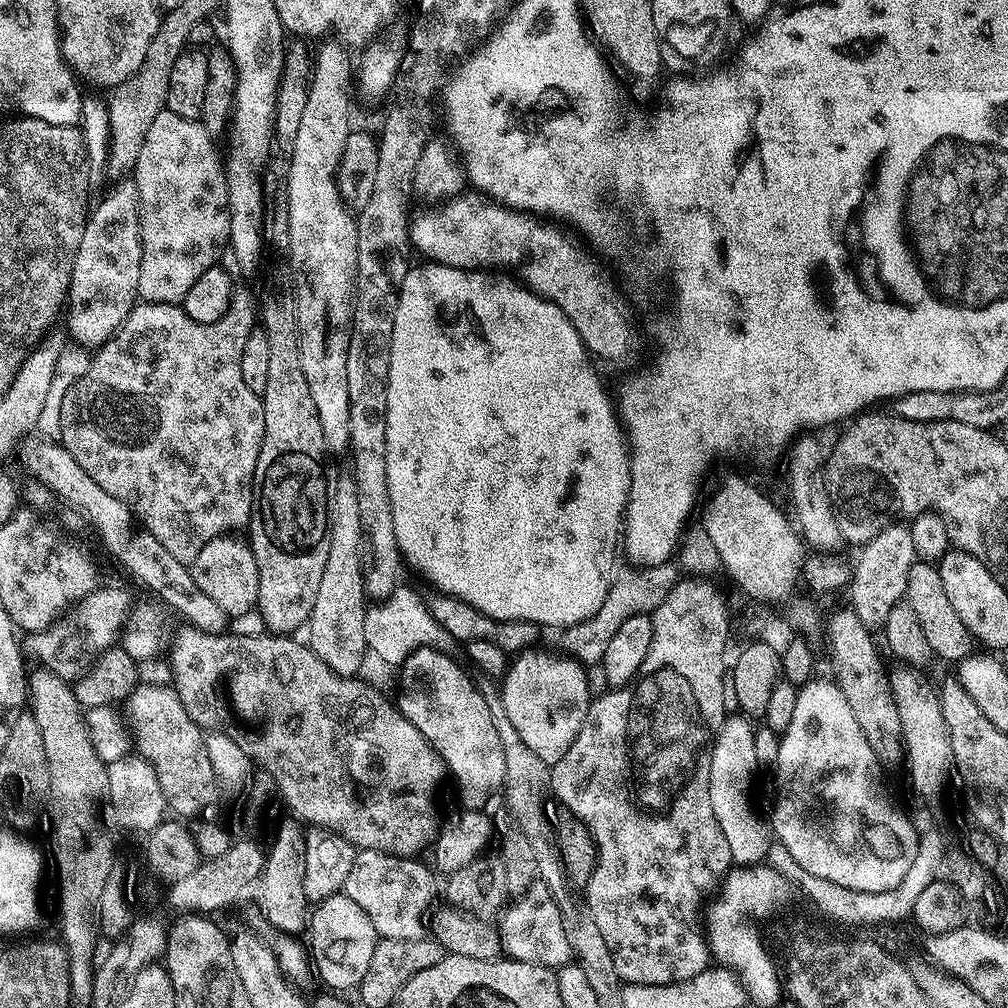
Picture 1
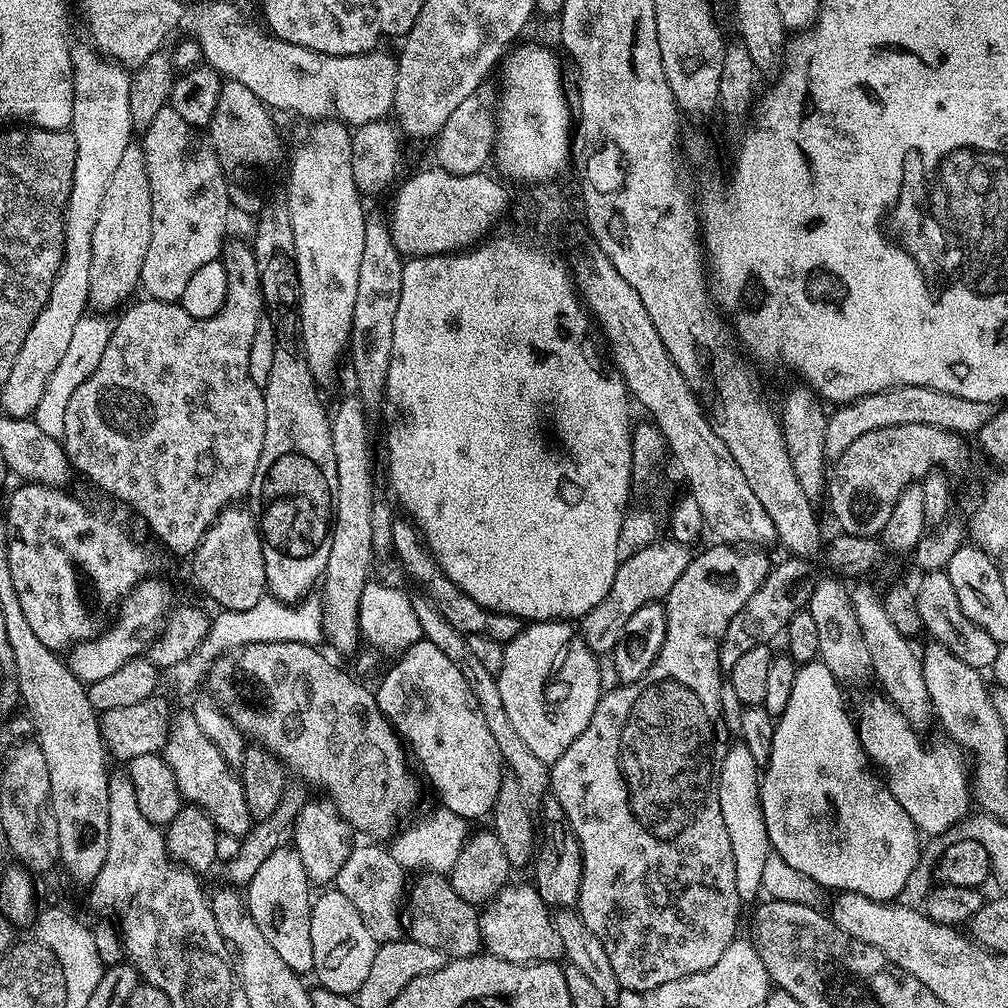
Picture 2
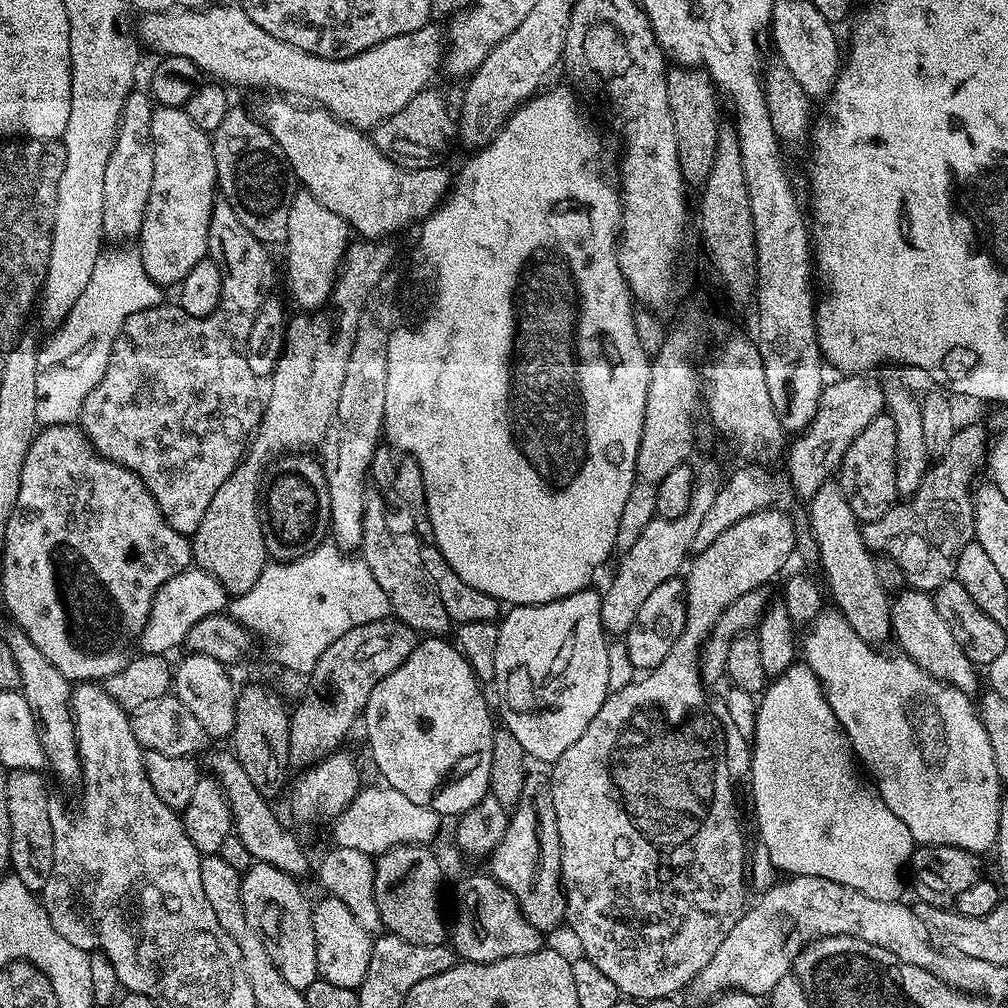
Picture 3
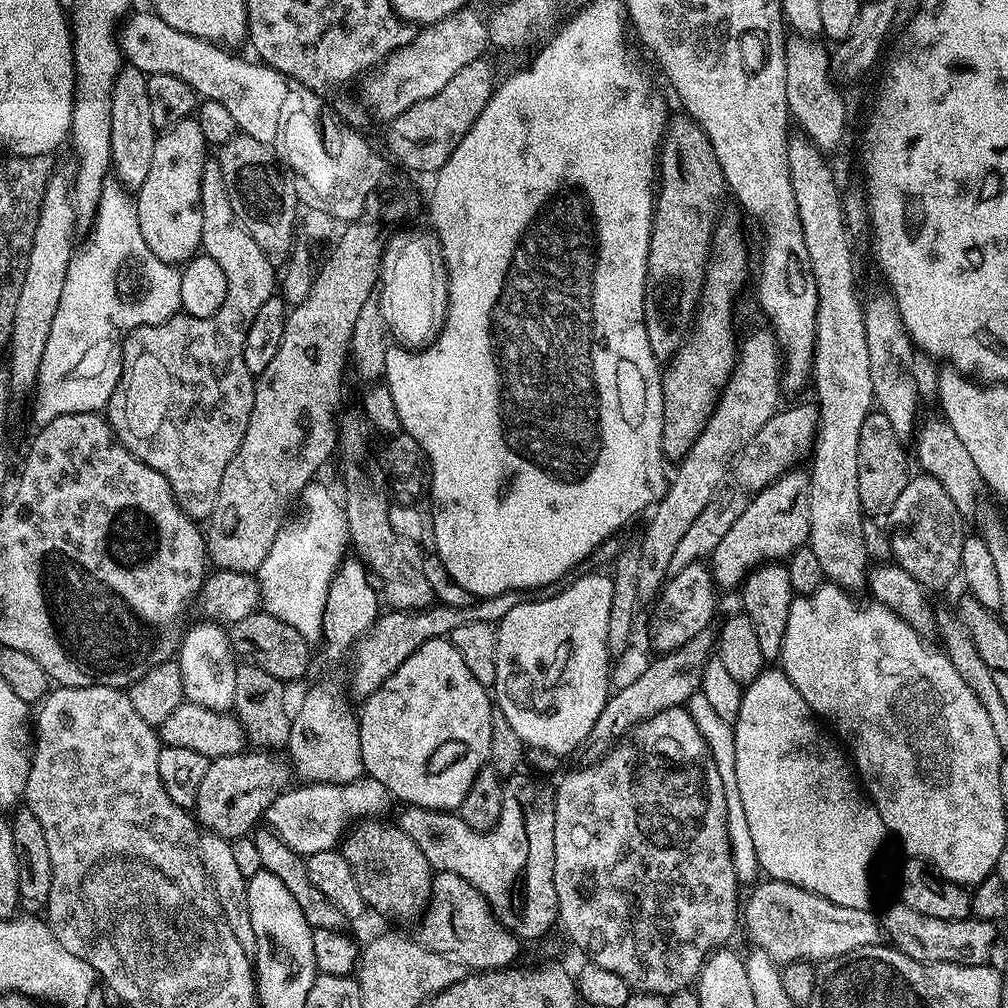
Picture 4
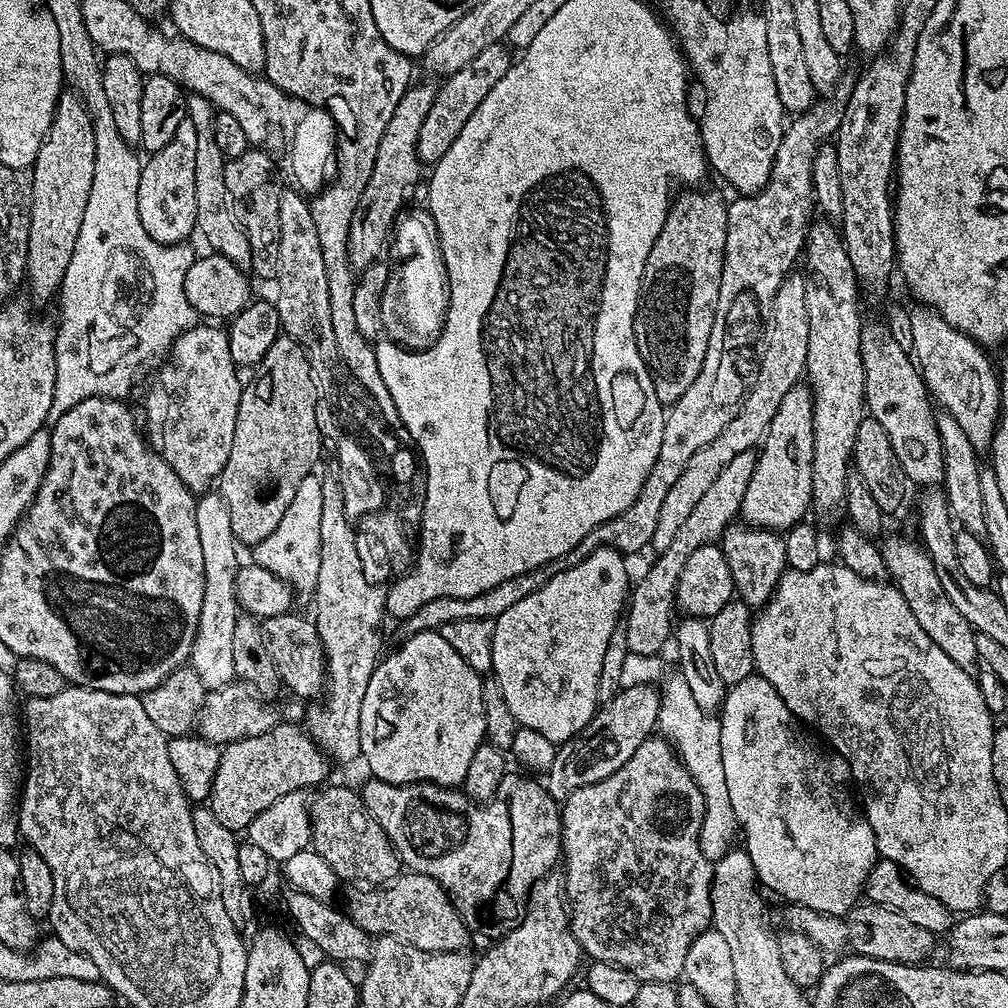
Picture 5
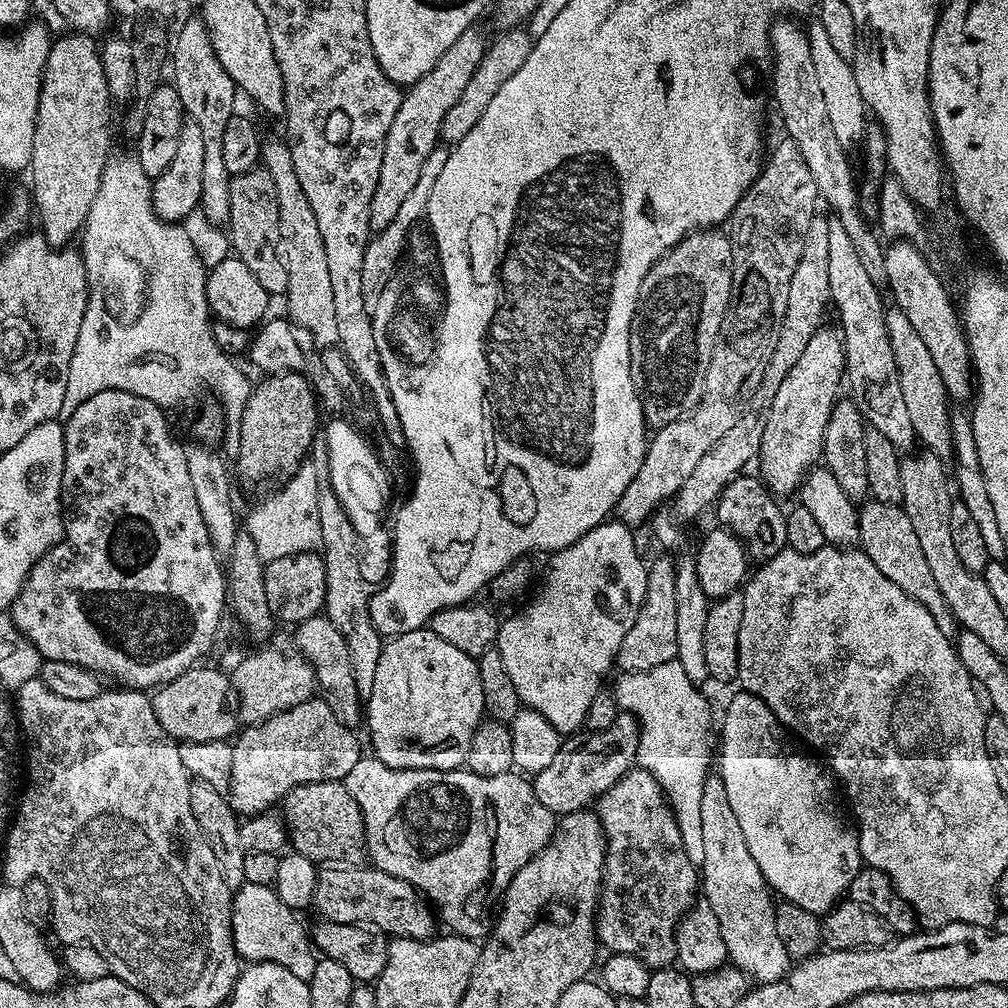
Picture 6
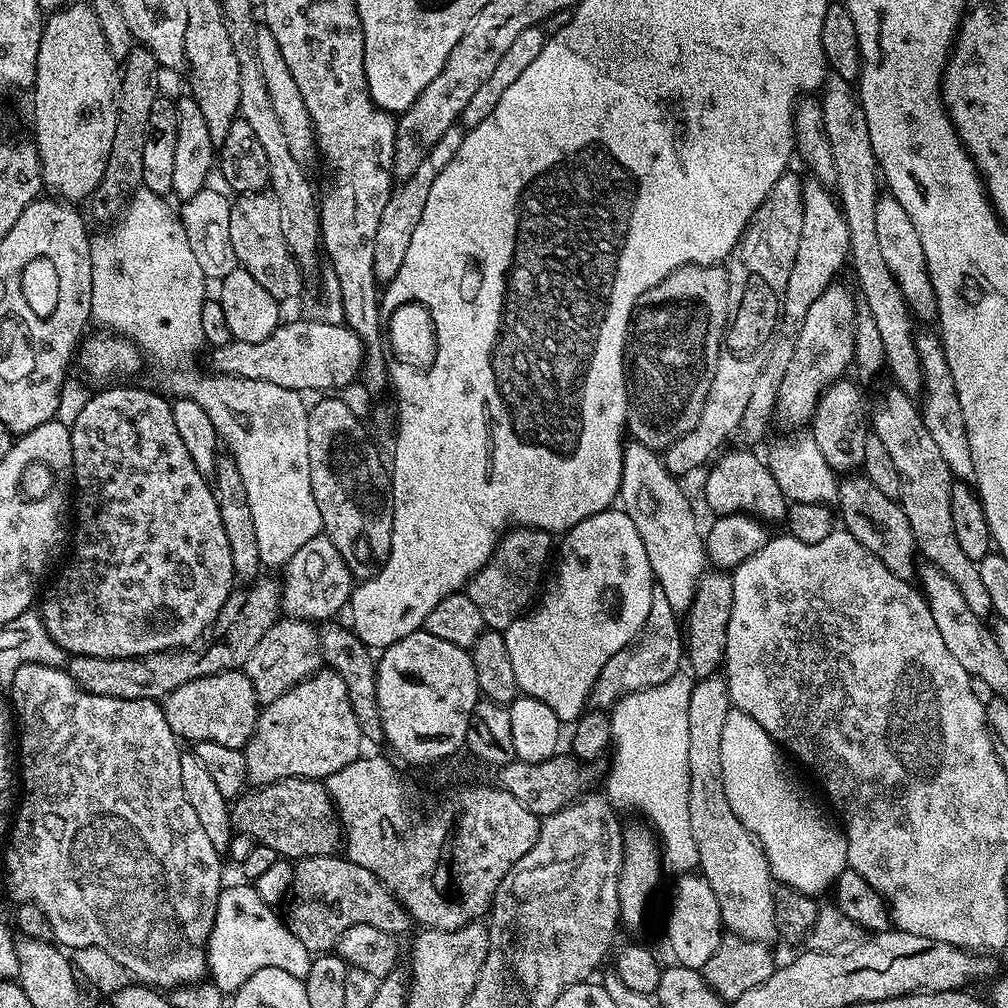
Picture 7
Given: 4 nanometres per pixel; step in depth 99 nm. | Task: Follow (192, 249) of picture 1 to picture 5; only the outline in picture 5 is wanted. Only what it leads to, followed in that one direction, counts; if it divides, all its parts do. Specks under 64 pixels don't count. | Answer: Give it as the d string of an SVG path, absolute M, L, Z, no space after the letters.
M184 120L174 138L157 152L151 153L143 161L138 182L138 218L142 218L142 230L154 238L159 244L182 244L189 239L191 232L197 231L196 205L194 199L194 157L198 150L198 130L194 130L194 122Z

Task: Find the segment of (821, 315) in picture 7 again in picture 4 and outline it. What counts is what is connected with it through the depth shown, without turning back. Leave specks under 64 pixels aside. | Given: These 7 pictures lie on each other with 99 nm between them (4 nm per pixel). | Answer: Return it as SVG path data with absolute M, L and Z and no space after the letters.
M789 470L781 474L780 479L776 480L770 486L766 486L751 497L742 510L740 517L722 534L722 542L718 542L716 549L712 551L710 557L710 567L712 569L712 578L717 589L734 588L739 589L743 584L745 576L758 568L761 564L769 562L780 562L788 558L799 548L808 544L808 535L810 534L810 506L808 505L808 472L796 472Z

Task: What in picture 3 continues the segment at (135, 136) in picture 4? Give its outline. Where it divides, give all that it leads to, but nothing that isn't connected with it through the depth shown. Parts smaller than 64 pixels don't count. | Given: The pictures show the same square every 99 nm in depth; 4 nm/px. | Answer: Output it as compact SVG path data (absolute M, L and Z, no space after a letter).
M132 91L126 106L122 106L114 150L110 150L110 162L106 162L106 174L102 177L102 230L108 242L132 242L139 237L150 186L154 186L154 146L150 138L154 104L147 91L140 91Z

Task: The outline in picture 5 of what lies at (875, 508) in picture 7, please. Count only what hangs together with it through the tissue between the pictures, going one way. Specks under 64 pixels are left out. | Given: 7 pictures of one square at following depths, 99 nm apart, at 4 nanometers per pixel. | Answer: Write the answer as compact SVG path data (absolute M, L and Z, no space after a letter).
M896 534L888 537L884 542L881 541L880 547L889 579L906 598L906 606L910 606L914 618L918 618L918 626L926 630L930 642L935 642L957 666L962 666L962 670L972 672L975 664L980 660L976 641L978 634L970 626L970 622L966 622L966 618L958 614L954 602L950 602L942 582L938 579L933 560L917 541L914 542Z

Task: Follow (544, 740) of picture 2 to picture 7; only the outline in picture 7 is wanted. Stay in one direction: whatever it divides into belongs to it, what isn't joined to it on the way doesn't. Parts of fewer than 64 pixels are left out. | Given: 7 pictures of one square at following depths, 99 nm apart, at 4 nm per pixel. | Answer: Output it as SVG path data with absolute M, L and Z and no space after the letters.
M623 510L594 514L568 529L561 540L564 541L558 544L560 561L556 564L556 573L552 577L549 575L543 585L545 596L539 597L540 605L538 600L535 607L510 622L503 633L506 650L510 650L510 666L514 666L514 678L518 678L521 693L538 698L538 702L546 702L560 721L575 722L589 703L594 682L598 674L602 674L602 666L606 666L606 662L610 662L610 658L614 658L614 654L642 630L646 614L650 614L654 581L650 558L646 558L646 546L642 546L634 522L630 522Z

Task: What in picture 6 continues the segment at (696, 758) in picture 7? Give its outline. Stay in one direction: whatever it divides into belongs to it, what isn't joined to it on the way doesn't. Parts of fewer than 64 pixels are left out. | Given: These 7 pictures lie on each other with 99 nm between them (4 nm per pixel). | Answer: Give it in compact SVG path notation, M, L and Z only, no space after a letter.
M719 774L707 776L702 786L701 830L702 896L714 910L718 926L722 926L728 960L757 985L781 980L788 975L794 961L786 954L786 946L782 946L782 938L778 938L774 926L774 893L746 847L742 826L738 826L738 817L730 810L730 798L726 798L724 779Z

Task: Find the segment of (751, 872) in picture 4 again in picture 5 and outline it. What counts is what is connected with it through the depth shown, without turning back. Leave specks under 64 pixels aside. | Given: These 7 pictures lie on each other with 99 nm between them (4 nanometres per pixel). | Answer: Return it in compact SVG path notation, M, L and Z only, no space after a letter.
M673 672L660 686L660 710L658 725L661 735L670 741L677 755L694 777L703 794L704 818L700 827L700 845L708 860L720 860L731 849L733 838L738 834L739 824L730 804L726 787L726 774L722 763L721 724L713 713L706 712L697 705L686 680Z

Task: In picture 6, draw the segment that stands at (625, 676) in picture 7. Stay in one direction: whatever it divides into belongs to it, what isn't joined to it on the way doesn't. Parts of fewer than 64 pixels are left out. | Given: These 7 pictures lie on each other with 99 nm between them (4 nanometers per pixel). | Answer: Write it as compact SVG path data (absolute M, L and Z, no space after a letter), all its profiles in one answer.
M664 554L661 560L647 565L646 598L638 610L638 618L634 626L630 626L626 638L622 638L622 646L618 646L615 667L621 673L654 670L654 666L662 666L662 662L676 659L677 643L677 599L674 586L676 577L676 560Z

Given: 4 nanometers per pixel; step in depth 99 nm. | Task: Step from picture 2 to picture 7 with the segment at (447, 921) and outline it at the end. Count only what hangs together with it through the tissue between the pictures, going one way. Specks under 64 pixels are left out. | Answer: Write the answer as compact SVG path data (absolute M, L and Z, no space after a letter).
M295 776L273 784L256 786L251 790L245 791L230 808L232 826L239 835L248 836L256 844L270 846L270 850L274 850L277 857L287 858L292 862L299 862L308 856L330 856L339 849L336 848L339 844L341 847L342 825L336 806L332 803L332 795L321 781L304 780Z

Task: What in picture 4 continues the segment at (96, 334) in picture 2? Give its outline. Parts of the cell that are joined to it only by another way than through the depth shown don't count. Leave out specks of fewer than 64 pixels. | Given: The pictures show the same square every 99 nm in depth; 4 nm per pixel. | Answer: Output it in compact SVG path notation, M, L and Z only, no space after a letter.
M115 178L105 180L102 186L102 198L96 207L96 217L90 221L90 228L92 228L92 233L89 234L88 241L84 244L84 249L81 252L79 249L73 255L70 266L68 267L66 286L62 286L62 302L58 302L58 314L54 314L54 323L50 325L50 338L46 338L46 351L42 354L42 362L40 363L34 389L36 406L32 410L32 416L37 420L37 425L40 426L54 422L54 418L58 418L67 412L100 412L101 410L107 409L110 394L114 394L114 390L120 381L122 366L124 365L124 340L128 337L129 332L134 331L135 328L143 324L166 322L171 316L177 315L181 311L181 269L175 264L162 262L162 258L158 258L158 254L154 254L154 250L150 250L150 246L146 246L146 238L142 238L142 230L138 226L135 199L120 185L119 180Z

